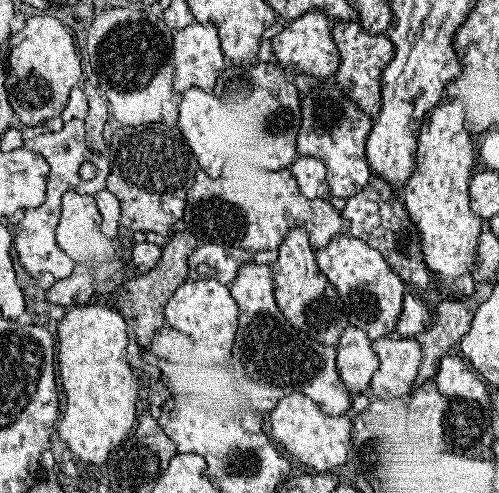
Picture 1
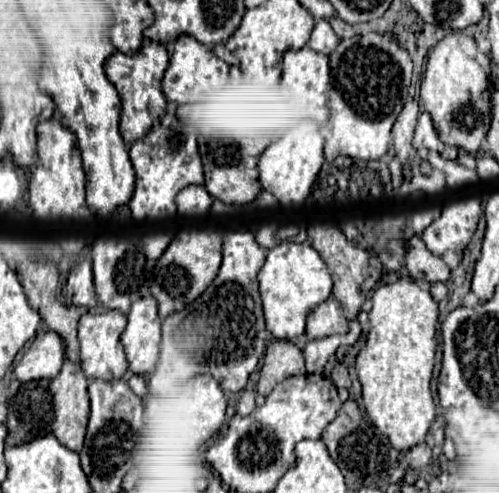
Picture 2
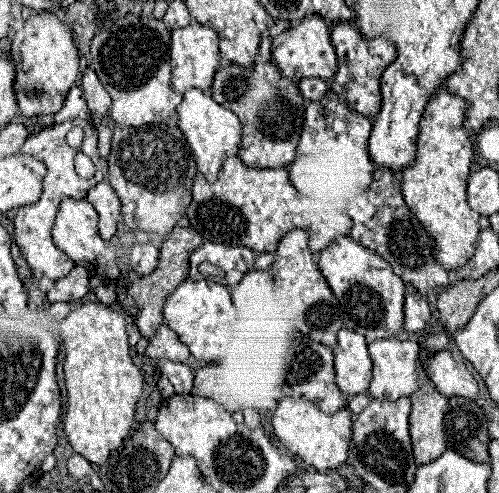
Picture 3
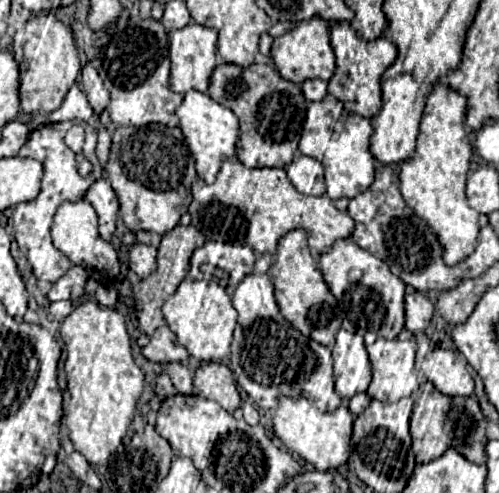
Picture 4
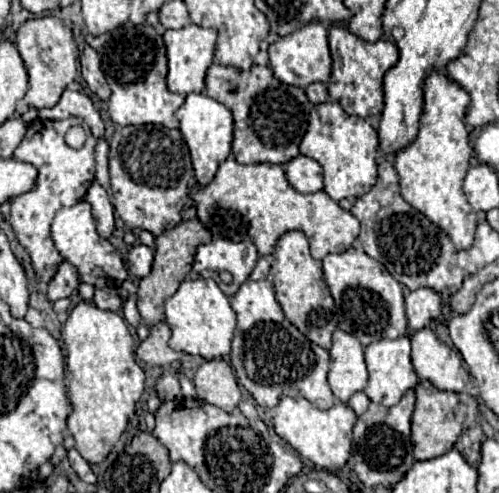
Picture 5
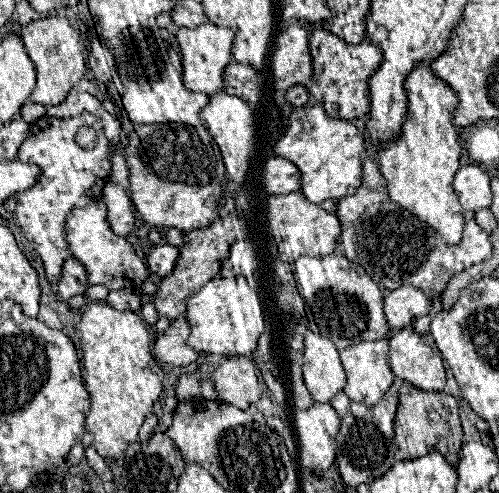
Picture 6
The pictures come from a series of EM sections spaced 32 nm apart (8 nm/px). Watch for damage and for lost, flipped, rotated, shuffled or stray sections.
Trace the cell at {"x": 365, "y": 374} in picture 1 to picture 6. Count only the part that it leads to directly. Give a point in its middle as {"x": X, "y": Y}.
{"x": 324, "y": 376}

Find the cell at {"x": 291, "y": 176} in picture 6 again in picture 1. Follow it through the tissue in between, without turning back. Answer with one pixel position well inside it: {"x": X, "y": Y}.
{"x": 311, "y": 174}

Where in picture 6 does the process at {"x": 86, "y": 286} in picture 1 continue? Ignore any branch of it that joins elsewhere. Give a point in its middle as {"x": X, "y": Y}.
{"x": 75, "y": 282}

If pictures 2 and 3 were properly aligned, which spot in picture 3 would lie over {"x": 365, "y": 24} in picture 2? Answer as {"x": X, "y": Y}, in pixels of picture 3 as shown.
{"x": 135, "y": 3}

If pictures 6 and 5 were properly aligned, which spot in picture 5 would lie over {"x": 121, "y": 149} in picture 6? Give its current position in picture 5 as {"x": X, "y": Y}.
{"x": 104, "y": 150}

